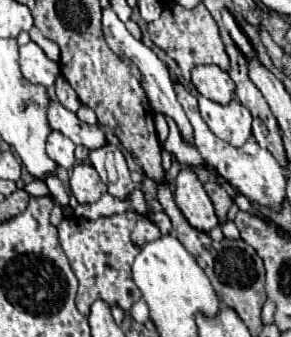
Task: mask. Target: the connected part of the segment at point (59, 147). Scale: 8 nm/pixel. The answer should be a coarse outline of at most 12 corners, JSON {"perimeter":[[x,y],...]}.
{"perimeter":[[59,131],[47,137],[47,155],[65,169],[75,165],[75,145]]}

